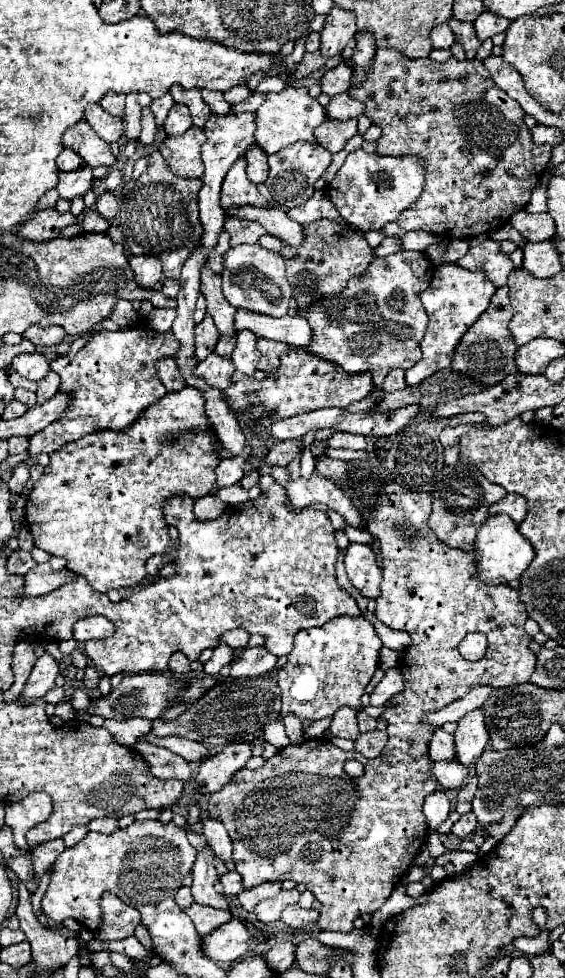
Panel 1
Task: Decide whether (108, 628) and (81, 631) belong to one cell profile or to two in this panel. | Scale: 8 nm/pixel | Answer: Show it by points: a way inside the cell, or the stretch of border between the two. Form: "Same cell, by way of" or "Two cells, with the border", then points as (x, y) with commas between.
Same cell, by way of (85, 625)

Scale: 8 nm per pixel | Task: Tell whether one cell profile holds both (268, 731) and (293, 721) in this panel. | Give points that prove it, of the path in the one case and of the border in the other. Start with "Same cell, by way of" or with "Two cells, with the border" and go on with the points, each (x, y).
Two cells, with the border (281, 718), (285, 727), (285, 732), (289, 737), (290, 743)

